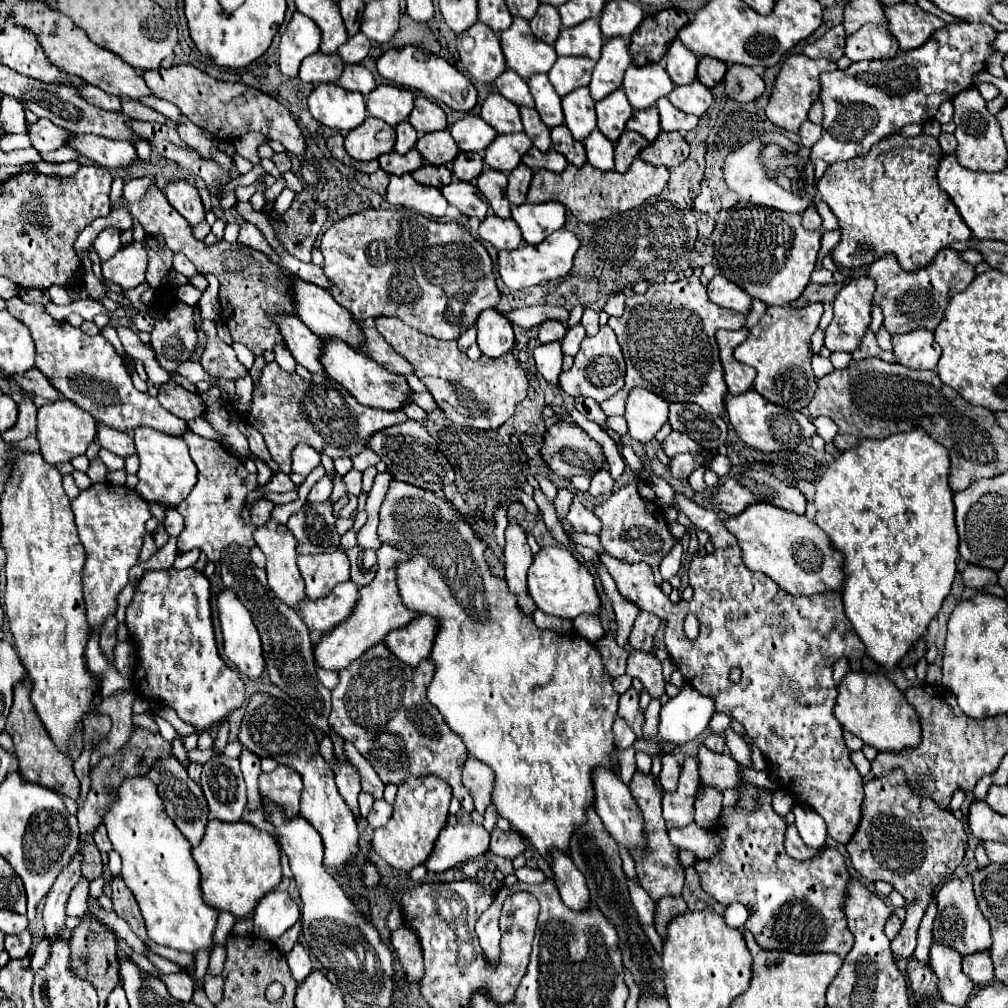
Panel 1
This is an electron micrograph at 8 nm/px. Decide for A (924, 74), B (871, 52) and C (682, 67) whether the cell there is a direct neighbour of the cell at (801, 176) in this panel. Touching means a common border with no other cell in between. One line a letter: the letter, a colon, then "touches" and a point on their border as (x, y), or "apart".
A: touches (809, 157)
B: apart
C: apart

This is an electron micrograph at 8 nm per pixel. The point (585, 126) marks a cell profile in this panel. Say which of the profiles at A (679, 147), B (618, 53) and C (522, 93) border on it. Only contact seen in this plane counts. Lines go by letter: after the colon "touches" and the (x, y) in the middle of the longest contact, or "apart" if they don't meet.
A: apart
B: touches (590, 94)
C: apart

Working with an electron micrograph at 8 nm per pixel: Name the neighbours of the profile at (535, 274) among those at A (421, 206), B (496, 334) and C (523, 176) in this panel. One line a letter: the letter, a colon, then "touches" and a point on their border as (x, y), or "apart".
A: apart
B: apart
C: apart

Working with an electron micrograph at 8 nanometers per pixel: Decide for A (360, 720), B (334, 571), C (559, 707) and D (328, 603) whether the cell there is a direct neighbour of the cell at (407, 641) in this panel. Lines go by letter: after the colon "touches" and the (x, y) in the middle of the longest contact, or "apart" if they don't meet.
A: touches (400, 659)
B: apart
C: touches (435, 630)
D: apart

